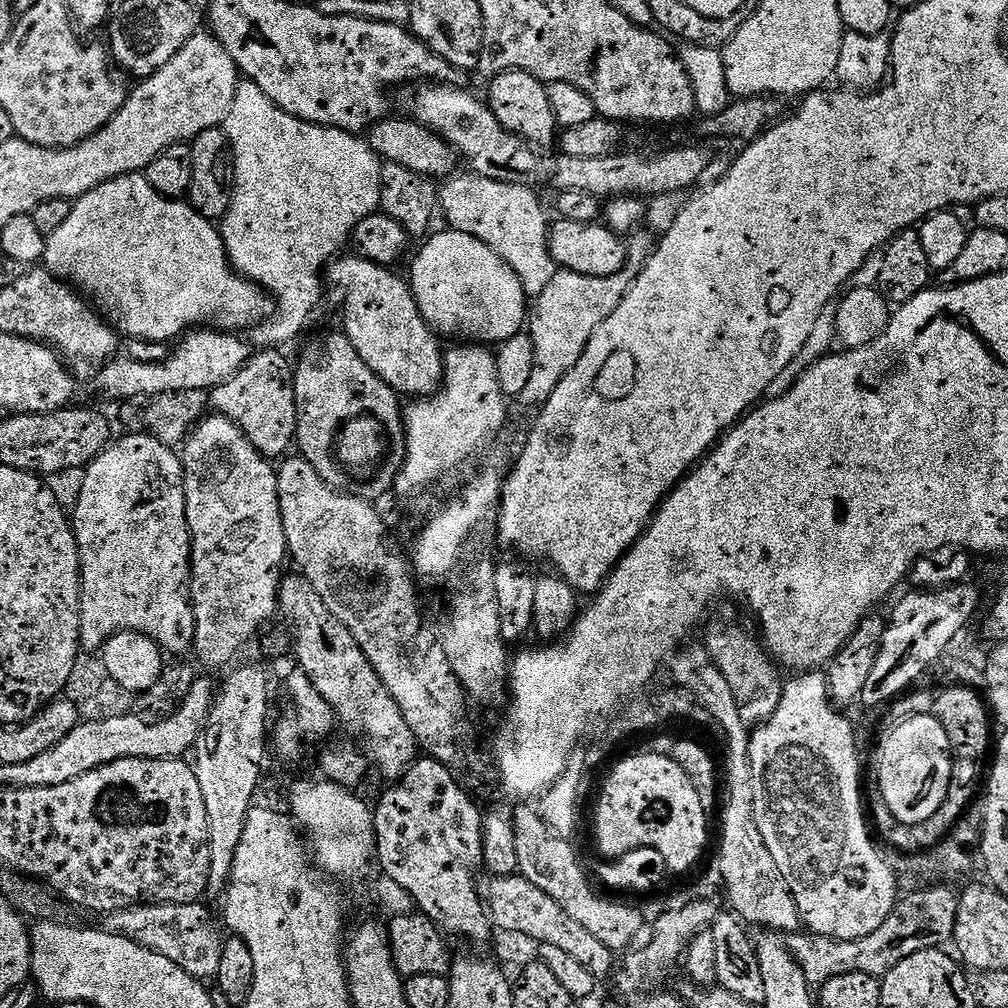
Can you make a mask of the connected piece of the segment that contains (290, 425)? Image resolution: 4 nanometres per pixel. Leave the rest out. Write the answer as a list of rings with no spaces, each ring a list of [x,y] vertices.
[[[260,350],[249,355],[242,370],[238,370],[230,382],[219,384],[210,392],[211,411],[237,424],[244,437],[269,462],[279,461],[296,439],[294,372],[291,367],[288,369],[288,360],[282,353],[280,350]]]

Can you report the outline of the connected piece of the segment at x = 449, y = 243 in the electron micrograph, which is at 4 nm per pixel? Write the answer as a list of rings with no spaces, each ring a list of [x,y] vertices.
[[[453,230],[445,231],[433,231],[412,260],[410,287],[420,316],[437,337],[449,336],[452,342],[459,341],[456,340],[459,336],[465,336],[468,339],[465,341],[476,346],[499,346],[512,336],[521,335],[526,324],[526,295],[515,273],[478,238]]]

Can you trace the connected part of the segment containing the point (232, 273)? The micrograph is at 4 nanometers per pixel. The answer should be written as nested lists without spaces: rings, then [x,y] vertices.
[[[132,172],[128,176],[118,176],[114,180],[108,180],[102,186],[90,190],[86,195],[75,201],[70,210],[70,218],[66,218],[66,223],[60,229],[54,230],[54,234],[46,237],[42,264],[56,279],[63,280],[65,284],[75,289],[77,293],[87,297],[98,309],[99,315],[117,333],[123,334],[125,332],[123,334],[125,337],[134,340],[163,340],[165,342],[172,342],[177,338],[183,337],[189,330],[200,330],[203,328],[208,330],[223,330],[236,334],[241,331],[239,328],[251,330],[256,325],[264,323],[274,312],[272,297],[260,285],[252,283],[251,280],[244,279],[232,267],[232,263],[228,260],[228,252],[224,248],[224,240],[220,236],[219,227],[213,221],[202,218],[202,214],[198,214],[193,210],[191,204],[184,200],[168,200],[162,194],[158,194],[158,190],[154,190],[154,186],[150,186],[150,182],[138,172]]]

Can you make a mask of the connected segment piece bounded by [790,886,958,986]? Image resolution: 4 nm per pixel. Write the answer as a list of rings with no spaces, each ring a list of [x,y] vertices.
[[[951,887],[931,888],[925,892],[909,892],[897,899],[892,913],[866,938],[831,940],[828,936],[799,934],[791,937],[790,951],[804,980],[810,986],[821,986],[832,978],[846,974],[866,974],[882,978],[898,962],[927,948],[940,948],[953,939],[956,930],[957,893]]]

